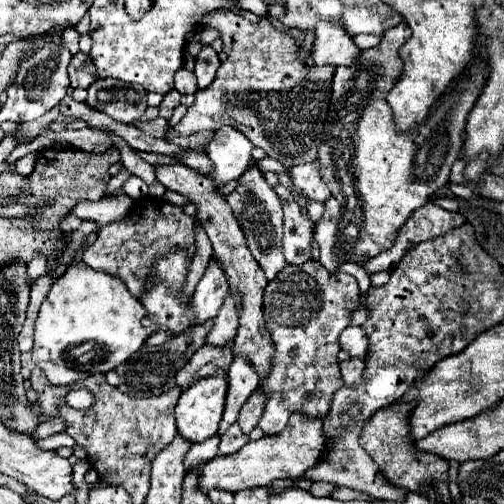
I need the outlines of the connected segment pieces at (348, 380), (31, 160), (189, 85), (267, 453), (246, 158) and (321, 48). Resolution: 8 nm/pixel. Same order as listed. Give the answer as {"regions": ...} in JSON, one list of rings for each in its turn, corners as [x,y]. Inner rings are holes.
{"regions":[[[[363,359],[341,361],[341,375],[343,375],[345,385],[359,385],[361,383],[363,367],[365,367],[365,361]]],[[[31,153],[31,155],[25,155],[23,159],[19,159],[19,161],[15,163],[15,169],[17,169],[17,173],[21,173],[23,177],[27,177],[27,175],[31,175],[31,171],[35,169],[35,163],[37,163],[37,155]]],[[[187,69],[177,71],[177,75],[175,75],[175,89],[177,89],[181,95],[195,93],[195,91],[197,91],[197,81],[195,81],[193,71],[187,71]]],[[[293,413],[283,433],[249,441],[233,455],[213,457],[201,463],[201,475],[199,475],[197,487],[201,489],[201,493],[209,493],[211,489],[237,493],[243,489],[269,487],[275,479],[281,479],[281,477],[299,479],[307,469],[311,469],[321,459],[321,453],[325,449],[321,423],[323,423],[321,419],[309,419],[305,415]]],[[[235,127],[217,129],[207,145],[207,155],[213,163],[213,171],[209,173],[209,179],[219,189],[239,179],[253,161],[251,149],[253,143]]],[[[321,21],[315,29],[313,43],[313,63],[315,65],[353,65],[353,59],[359,55],[349,33],[341,27],[335,27],[327,21]]]]}

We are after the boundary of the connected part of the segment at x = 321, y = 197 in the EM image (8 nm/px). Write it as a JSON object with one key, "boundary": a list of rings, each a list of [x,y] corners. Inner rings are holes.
{"boundary":[[[317,161],[289,167],[289,179],[291,179],[295,189],[289,189],[289,187],[283,187],[283,185],[275,187],[275,193],[279,195],[281,201],[295,201],[297,203],[299,197],[303,195],[305,201],[323,203],[331,195],[329,187],[321,181],[319,163]]]}

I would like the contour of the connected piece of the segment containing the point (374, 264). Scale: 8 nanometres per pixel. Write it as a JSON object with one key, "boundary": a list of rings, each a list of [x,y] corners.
{"boundary":[[[425,203],[423,207],[413,211],[413,215],[405,221],[401,231],[397,233],[393,247],[383,251],[377,257],[365,261],[363,269],[367,273],[375,273],[375,271],[383,271],[383,269],[389,271],[405,255],[405,251],[411,249],[415,243],[437,237],[437,235],[445,235],[453,227],[461,227],[465,221],[467,219],[463,213],[441,209],[435,203]]]}

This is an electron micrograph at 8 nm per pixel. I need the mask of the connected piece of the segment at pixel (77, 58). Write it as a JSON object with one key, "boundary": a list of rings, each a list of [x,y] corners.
{"boundary":[[[77,53],[73,55],[69,63],[69,77],[71,77],[71,87],[81,87],[87,89],[93,81],[97,81],[97,69],[93,63],[89,63],[89,55]]]}

